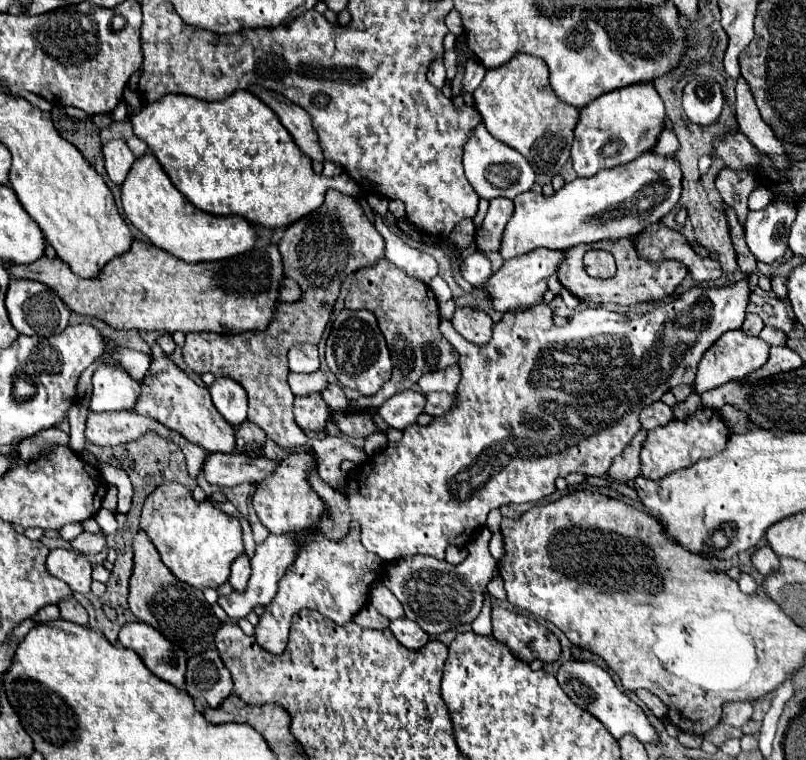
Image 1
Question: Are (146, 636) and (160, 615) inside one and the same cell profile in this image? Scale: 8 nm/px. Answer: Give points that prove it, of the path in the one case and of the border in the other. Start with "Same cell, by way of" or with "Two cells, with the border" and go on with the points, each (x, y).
Two cells, with the border (137, 620), (147, 623), (160, 631), (166, 639), (182, 648), (189, 656)

